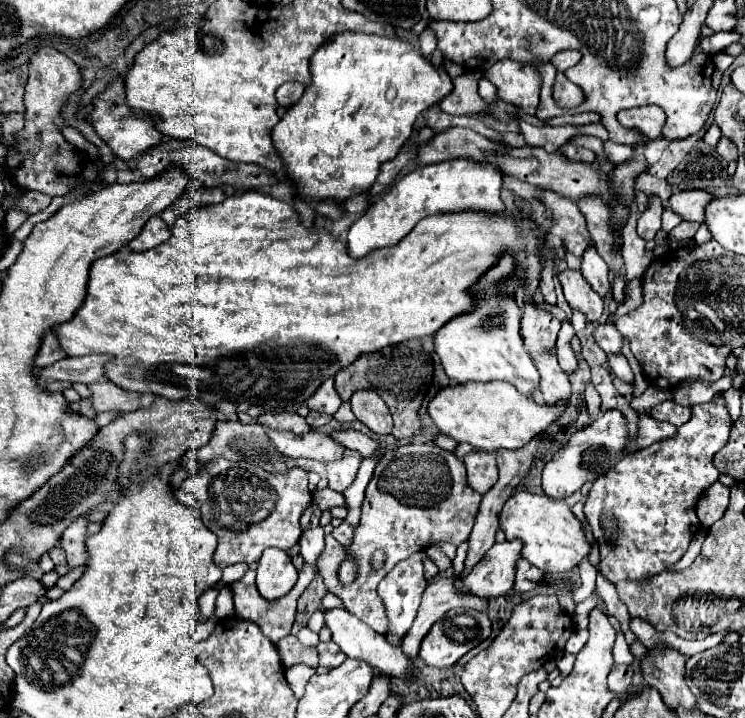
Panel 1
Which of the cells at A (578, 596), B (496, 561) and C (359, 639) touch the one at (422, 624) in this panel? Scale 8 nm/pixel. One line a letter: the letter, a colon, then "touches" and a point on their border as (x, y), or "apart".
A: apart
B: touches (477, 595)
C: touches (405, 654)

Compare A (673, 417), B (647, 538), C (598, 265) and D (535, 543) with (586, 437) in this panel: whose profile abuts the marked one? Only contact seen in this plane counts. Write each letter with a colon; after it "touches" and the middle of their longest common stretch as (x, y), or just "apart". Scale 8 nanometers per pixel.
A: apart
B: touches (612, 467)
C: apart
D: touches (552, 498)

